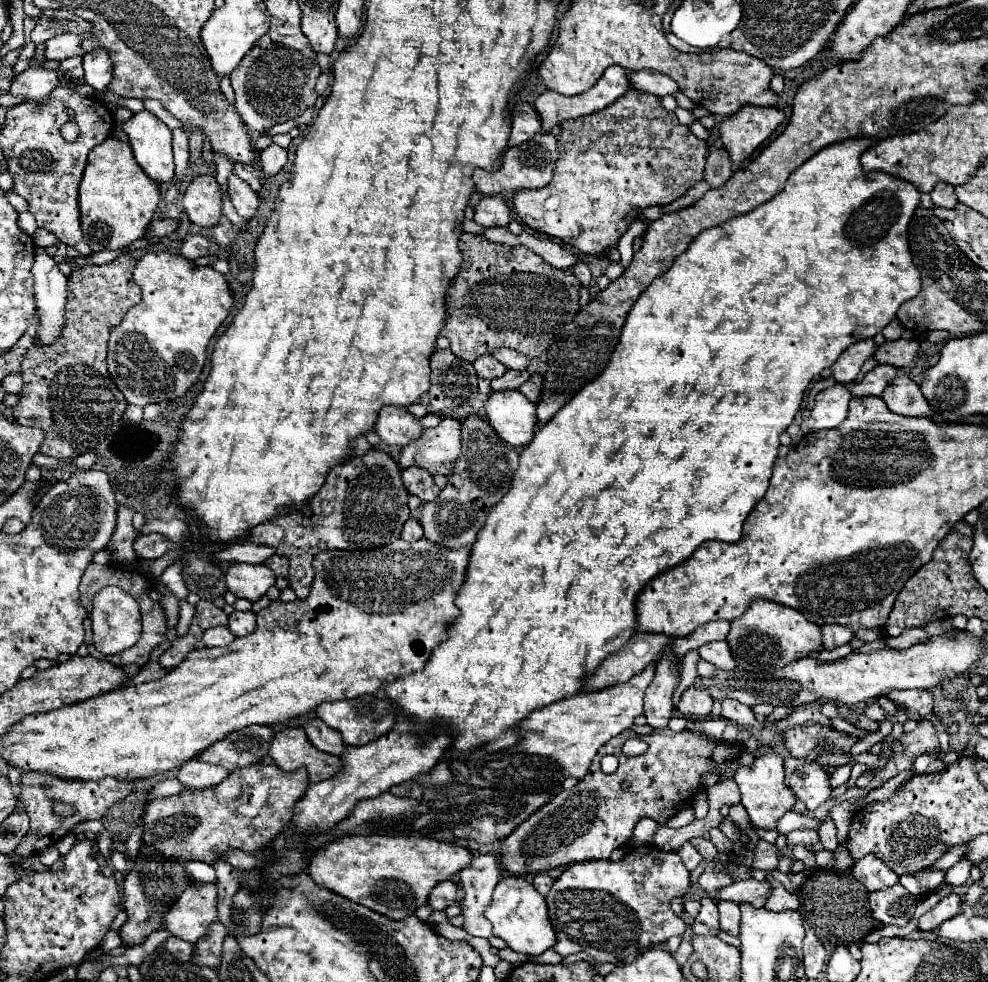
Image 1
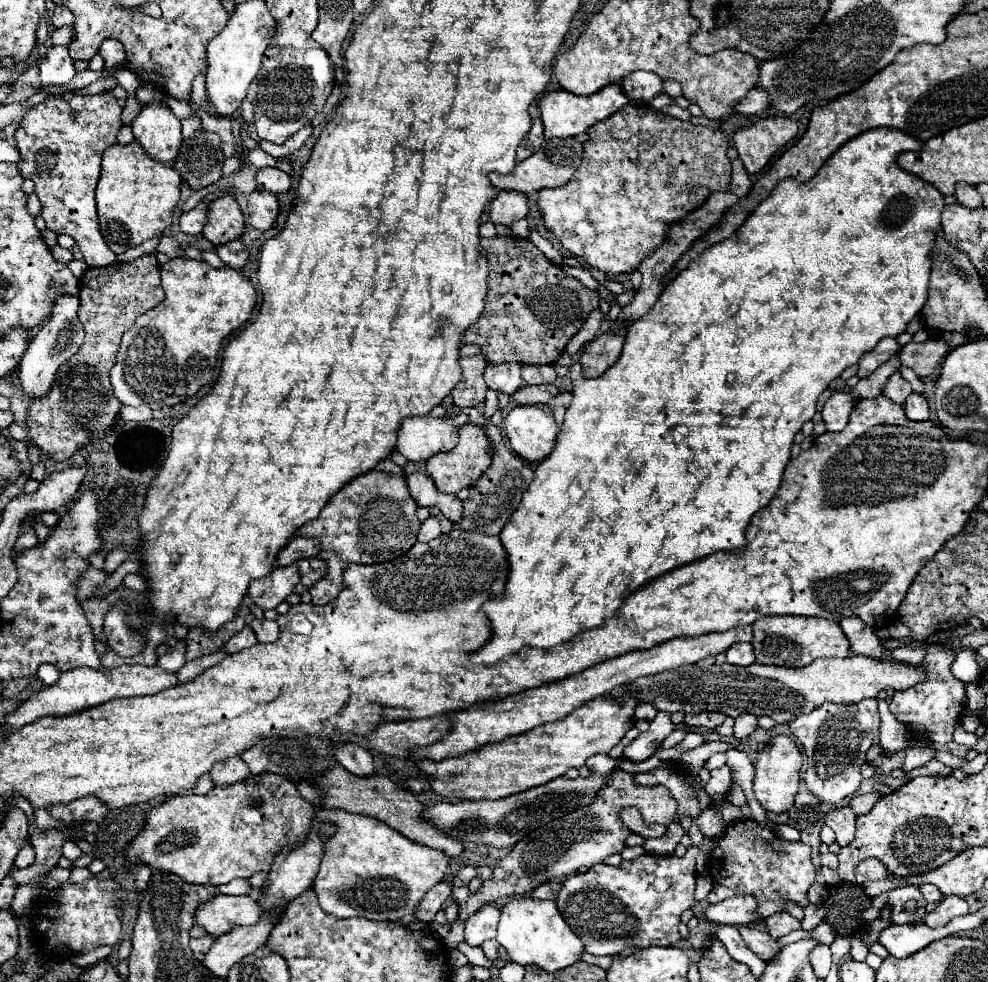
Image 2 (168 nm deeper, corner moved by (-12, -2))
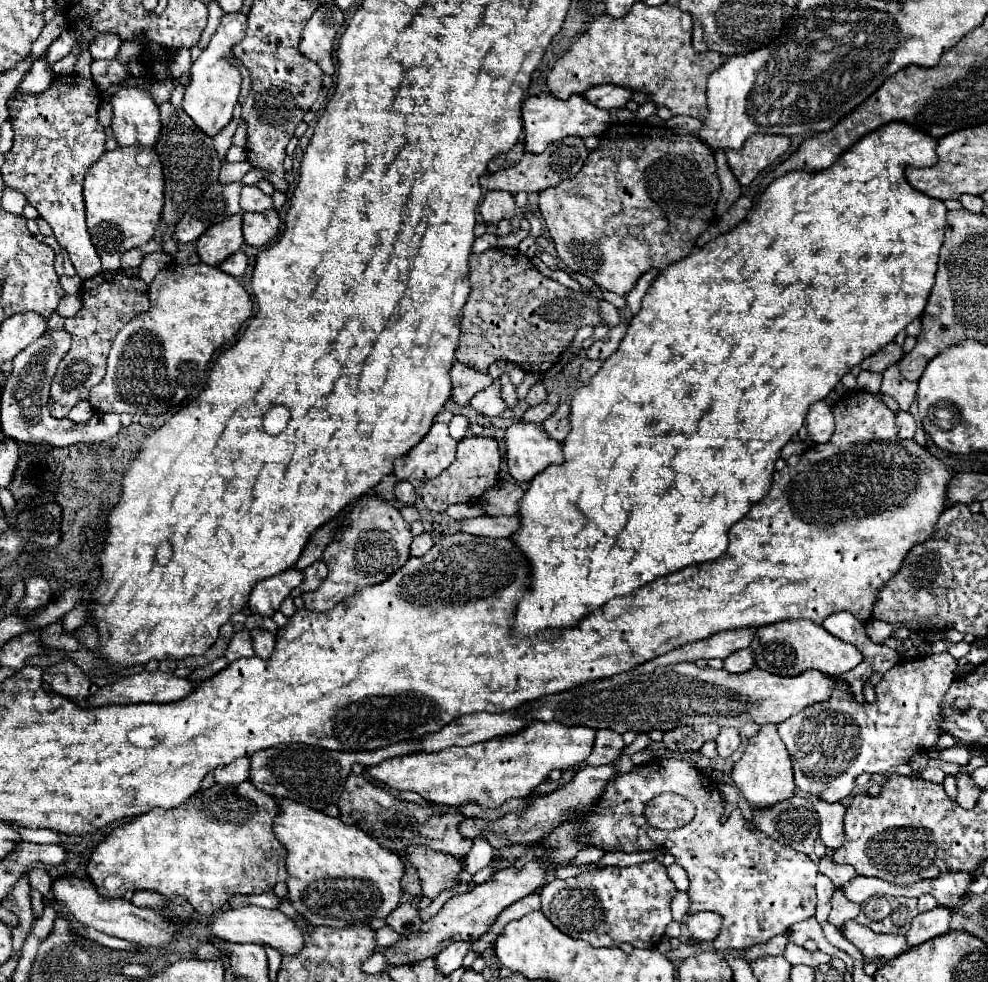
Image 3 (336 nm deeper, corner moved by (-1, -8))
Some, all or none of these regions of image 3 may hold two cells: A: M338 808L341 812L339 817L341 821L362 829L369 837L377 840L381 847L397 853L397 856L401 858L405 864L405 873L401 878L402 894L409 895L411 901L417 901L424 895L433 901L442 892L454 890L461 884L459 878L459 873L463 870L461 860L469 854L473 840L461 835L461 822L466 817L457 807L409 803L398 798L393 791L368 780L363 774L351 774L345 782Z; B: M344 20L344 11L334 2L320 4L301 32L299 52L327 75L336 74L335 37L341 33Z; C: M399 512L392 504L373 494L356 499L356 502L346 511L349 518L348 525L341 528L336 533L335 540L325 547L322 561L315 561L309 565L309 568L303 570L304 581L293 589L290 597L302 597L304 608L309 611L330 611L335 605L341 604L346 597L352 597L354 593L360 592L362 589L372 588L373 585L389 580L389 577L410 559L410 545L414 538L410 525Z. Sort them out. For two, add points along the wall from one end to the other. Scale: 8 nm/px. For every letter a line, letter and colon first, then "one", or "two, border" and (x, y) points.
A: two, border (460, 860), (412, 843), (405, 850), (405, 857), (416, 868), (423, 895)
B: one
C: two, border (322, 559), (327, 567), (326, 576), (317, 588), (309, 590), (300, 596)

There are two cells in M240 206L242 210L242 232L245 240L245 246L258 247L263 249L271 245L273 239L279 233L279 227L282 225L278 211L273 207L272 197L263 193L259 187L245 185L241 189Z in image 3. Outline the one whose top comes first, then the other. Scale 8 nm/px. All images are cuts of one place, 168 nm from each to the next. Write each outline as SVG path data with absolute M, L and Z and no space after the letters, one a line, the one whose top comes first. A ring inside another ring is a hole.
M245 185L242 187L240 206L242 213L264 213L274 207L272 197L263 193L263 191L255 185Z
M274 208L264 213L242 213L242 232L245 246L263 249L271 245L282 225L278 211Z

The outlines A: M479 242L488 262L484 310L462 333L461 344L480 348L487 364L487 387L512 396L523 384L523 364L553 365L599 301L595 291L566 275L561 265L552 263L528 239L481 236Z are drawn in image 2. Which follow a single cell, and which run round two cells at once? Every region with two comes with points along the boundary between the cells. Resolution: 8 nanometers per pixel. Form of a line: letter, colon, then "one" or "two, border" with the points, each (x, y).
A: two, border (487, 364), (504, 361), (514, 361), (522, 364)

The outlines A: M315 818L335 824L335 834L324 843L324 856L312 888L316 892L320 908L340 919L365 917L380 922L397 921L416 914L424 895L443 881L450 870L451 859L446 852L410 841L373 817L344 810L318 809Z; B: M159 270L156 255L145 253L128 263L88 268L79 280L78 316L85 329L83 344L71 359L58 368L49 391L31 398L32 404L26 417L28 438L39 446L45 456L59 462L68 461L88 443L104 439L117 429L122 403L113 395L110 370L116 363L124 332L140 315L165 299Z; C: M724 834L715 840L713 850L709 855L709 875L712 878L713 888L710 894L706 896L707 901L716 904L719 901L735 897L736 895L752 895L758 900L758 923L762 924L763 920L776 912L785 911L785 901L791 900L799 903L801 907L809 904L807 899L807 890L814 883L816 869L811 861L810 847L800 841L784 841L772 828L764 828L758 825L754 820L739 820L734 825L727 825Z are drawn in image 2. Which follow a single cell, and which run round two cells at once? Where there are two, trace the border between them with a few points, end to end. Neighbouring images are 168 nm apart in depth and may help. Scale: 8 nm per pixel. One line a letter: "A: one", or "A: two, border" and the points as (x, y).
A: one
B: one
C: one

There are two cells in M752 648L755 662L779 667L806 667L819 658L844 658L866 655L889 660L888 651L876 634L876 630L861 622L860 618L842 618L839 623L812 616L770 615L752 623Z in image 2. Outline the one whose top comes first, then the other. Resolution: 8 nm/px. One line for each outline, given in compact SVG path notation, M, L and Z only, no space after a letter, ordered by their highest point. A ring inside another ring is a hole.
M770 615L752 623L752 648L755 662L779 667L806 667L819 658L851 656L850 642L839 623L812 616Z
M842 618L839 624L850 642L851 655L866 655L880 660L890 659L876 630L861 622L860 618Z

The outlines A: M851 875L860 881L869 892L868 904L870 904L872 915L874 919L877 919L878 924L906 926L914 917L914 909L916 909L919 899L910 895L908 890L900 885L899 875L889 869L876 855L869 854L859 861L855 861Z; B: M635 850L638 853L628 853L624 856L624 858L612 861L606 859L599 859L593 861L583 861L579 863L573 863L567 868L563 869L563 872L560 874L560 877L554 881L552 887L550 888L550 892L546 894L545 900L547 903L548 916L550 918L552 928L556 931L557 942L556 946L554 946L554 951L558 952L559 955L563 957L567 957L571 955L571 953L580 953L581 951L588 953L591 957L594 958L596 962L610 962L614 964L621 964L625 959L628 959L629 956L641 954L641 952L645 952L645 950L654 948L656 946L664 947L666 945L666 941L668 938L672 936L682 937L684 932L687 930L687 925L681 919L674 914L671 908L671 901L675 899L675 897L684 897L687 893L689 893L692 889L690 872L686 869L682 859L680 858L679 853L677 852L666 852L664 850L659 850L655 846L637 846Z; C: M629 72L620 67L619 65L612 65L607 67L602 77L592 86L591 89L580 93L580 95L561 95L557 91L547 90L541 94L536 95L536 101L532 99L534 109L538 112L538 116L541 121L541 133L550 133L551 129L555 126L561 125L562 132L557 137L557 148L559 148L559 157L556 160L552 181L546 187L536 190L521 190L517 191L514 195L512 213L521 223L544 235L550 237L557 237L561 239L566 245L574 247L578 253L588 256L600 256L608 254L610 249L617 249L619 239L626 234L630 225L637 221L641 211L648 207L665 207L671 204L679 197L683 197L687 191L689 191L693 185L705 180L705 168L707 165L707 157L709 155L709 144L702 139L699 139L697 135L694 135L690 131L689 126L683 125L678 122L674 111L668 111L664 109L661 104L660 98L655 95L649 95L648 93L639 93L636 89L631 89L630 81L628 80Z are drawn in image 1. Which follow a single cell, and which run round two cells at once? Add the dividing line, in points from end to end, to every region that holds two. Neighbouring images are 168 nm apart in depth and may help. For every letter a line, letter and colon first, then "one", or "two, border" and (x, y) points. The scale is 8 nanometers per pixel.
A: two, border (899, 882), (884, 886), (869, 892)
B: one
C: two, border (631, 89), (607, 107), (577, 118), (566, 119), (561, 124)

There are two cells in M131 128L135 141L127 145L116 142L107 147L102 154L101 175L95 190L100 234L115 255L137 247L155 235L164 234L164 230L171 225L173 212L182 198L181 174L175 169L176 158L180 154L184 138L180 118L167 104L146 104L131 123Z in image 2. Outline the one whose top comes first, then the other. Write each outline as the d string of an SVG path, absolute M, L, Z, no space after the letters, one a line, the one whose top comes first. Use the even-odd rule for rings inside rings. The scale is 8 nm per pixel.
M167 104L143 105L131 128L149 158L163 166L176 166L184 136L180 118Z
M132 141L127 145L116 142L107 147L102 154L101 175L95 190L95 200L100 234L106 241L108 248L115 255L120 255L120 253L141 245L155 235L164 234L164 230L171 225L173 212L177 209L176 205L179 203L179 199L182 198L180 194L182 186L181 174L175 167L163 166L163 164L149 158L139 141Z

